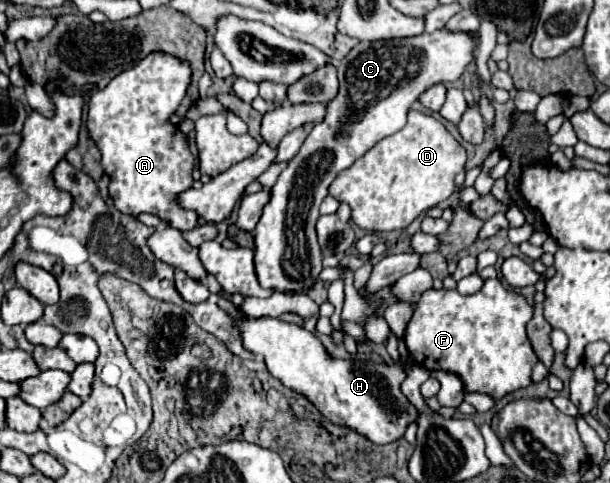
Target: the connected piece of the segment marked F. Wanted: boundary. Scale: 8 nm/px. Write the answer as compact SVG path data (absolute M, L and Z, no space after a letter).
M486 280L482 290L470 296L462 296L456 290L426 290L418 306L414 308L412 320L406 328L406 344L412 360L426 370L448 370L458 374L466 382L468 392L488 394L492 398L502 398L508 392L518 388L526 388L532 384L532 368L538 362L532 346L526 338L526 324L532 318L532 306L528 306L526 298L516 294L514 290L506 290L500 280Z

